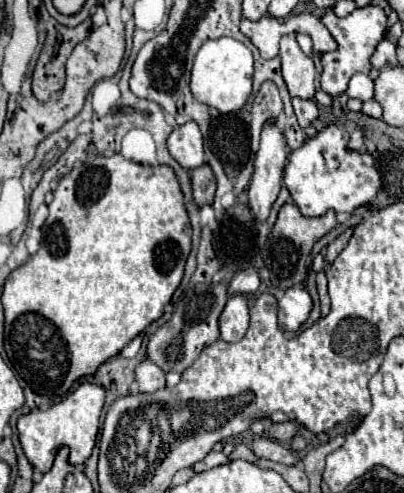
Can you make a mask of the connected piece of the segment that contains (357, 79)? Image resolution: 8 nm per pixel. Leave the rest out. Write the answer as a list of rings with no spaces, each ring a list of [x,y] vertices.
[[[353,74],[349,88],[347,88],[347,96],[349,98],[359,98],[359,100],[371,100],[375,96],[375,88],[373,88],[373,80],[367,74]]]

